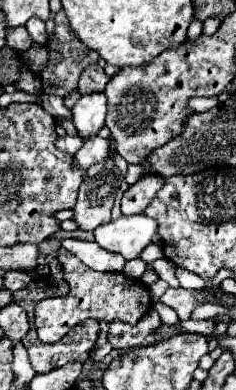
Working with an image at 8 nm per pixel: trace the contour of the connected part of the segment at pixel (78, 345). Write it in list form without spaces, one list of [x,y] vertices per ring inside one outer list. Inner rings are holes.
[[[30,319],[30,331],[26,333],[22,345],[28,351],[28,359],[36,373],[48,373],[56,367],[64,367],[66,363],[80,361],[84,363],[90,351],[96,347],[96,335],[100,327],[96,319],[86,319],[78,323],[62,341],[58,343],[42,343],[36,337],[34,321]]]

